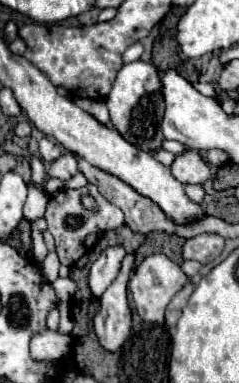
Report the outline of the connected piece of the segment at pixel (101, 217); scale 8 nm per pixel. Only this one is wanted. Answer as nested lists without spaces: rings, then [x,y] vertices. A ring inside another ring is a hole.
[[[87,183],[85,187],[81,189],[61,189],[59,193],[51,195],[49,197],[49,203],[47,203],[47,211],[45,211],[45,219],[47,219],[47,229],[49,233],[55,237],[55,245],[57,245],[57,255],[59,255],[59,261],[63,265],[75,265],[77,259],[81,255],[85,255],[93,245],[95,241],[115,229],[115,227],[121,227],[123,225],[123,211],[119,207],[115,207],[113,203],[109,203],[101,193],[99,189],[93,185],[93,183]],[[81,195],[93,195],[99,209],[97,211],[87,211],[79,205],[79,199]]]

